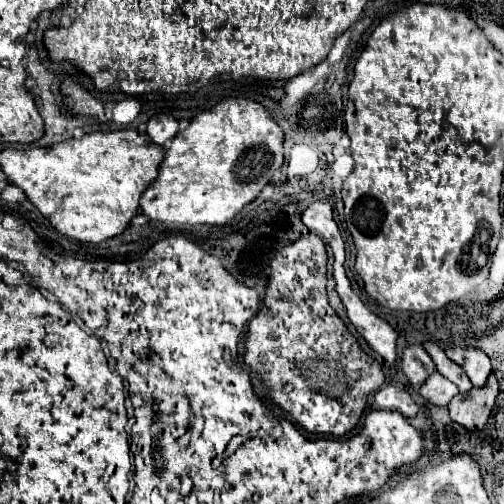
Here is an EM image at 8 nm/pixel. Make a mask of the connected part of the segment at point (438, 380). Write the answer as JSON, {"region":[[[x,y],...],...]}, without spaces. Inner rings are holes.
{"region":[[[432,372],[422,384],[420,394],[436,406],[448,406],[448,402],[458,394],[458,388],[454,388],[454,384],[450,384],[444,376],[438,376],[438,372]]]}

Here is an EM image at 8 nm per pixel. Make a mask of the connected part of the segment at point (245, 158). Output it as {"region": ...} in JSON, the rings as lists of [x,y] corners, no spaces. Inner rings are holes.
{"region":[[[228,98],[218,102],[212,110],[198,114],[190,126],[170,144],[166,144],[164,160],[158,168],[158,178],[148,184],[148,188],[140,196],[140,210],[146,218],[156,222],[180,222],[180,224],[226,224],[230,222],[246,204],[250,204],[256,194],[268,184],[270,176],[282,166],[284,132],[278,124],[268,116],[262,104],[244,100],[244,98]]]}

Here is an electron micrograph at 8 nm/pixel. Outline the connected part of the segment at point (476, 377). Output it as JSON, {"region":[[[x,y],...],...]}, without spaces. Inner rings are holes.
{"region":[[[446,348],[446,356],[464,368],[474,386],[486,384],[492,366],[490,358],[480,348]]]}

